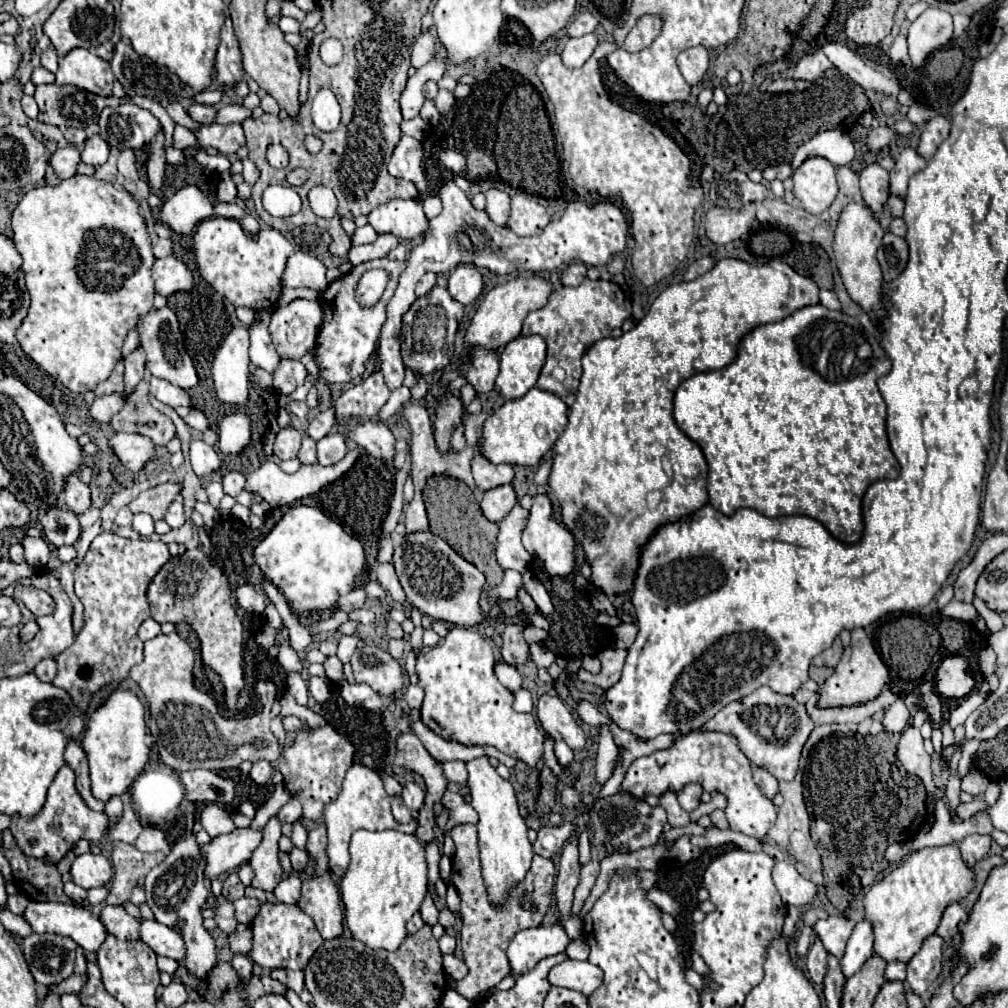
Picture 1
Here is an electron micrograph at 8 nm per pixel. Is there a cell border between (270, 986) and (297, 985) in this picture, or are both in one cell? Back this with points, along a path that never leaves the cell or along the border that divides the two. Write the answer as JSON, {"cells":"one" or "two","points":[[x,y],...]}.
{"cells":"two","points":[[269,970],[271,978],[277,979],[279,982],[281,982],[281,984],[284,984],[288,989]]}

